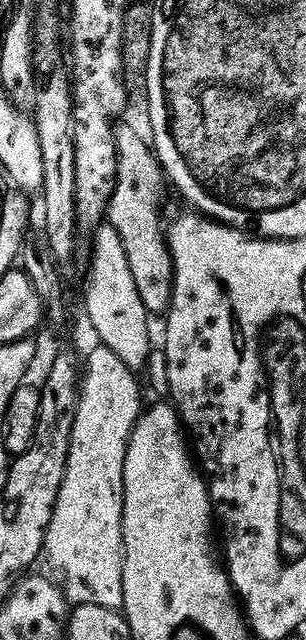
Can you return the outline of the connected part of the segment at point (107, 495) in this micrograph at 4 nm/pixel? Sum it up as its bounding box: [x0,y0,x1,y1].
[44,345,143,608]

